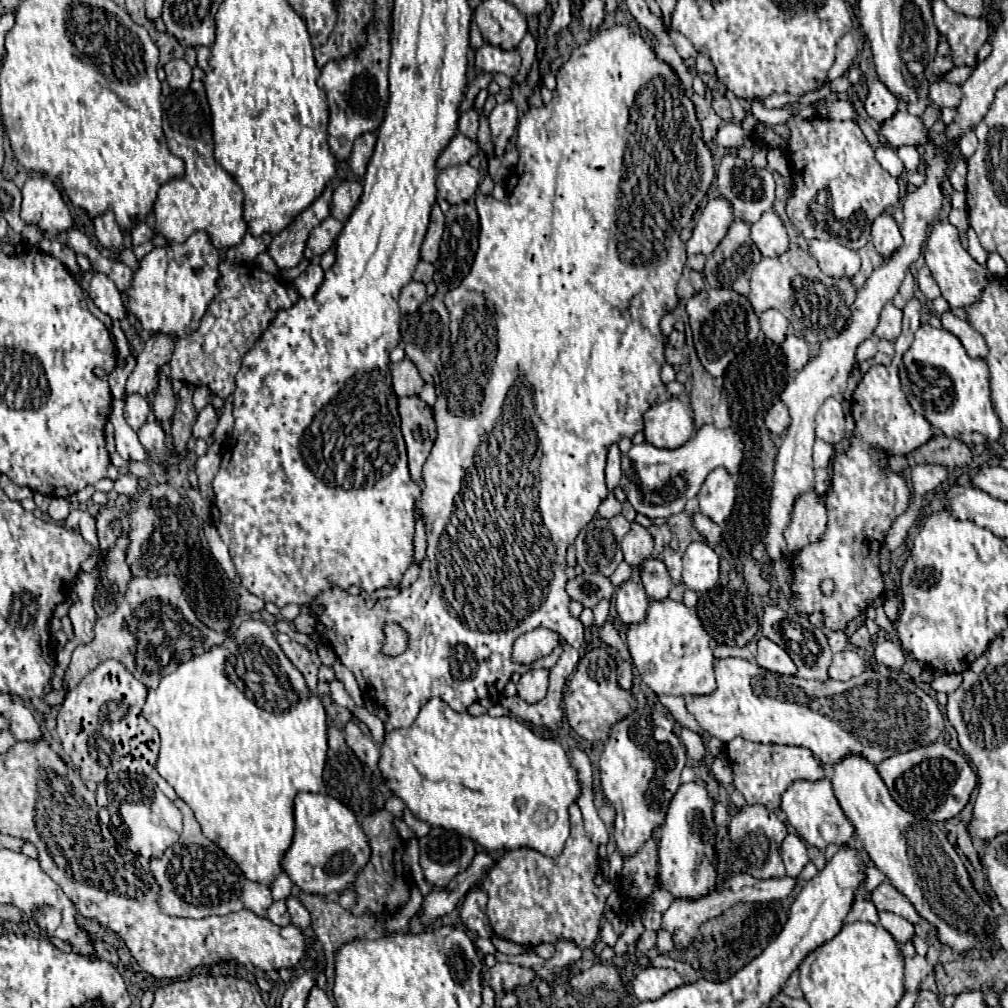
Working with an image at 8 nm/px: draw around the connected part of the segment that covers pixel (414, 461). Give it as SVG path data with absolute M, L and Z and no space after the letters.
M417 395L399 397L399 417L401 417L401 433L409 455L411 479L423 487L421 467L435 443L433 411Z

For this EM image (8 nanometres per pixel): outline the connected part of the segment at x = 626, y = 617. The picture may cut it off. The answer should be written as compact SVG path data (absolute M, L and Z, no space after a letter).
M629 579L623 585L619 585L617 595L615 595L615 607L617 607L619 619L625 625L635 623L635 621L643 621L645 611L647 611L647 603L649 603L649 597L645 595L641 583Z

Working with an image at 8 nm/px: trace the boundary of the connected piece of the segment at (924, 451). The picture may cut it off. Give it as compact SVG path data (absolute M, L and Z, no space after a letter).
M935 437L927 445L917 449L917 459L915 455L907 455L909 467L913 465L925 465L925 463L935 463L935 465L947 465L947 467L963 467L971 461L971 451L963 441L957 439L947 439L947 437Z

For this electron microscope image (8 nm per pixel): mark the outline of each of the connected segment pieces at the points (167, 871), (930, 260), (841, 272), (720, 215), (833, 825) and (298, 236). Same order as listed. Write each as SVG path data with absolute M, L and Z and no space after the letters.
M179 799L173 805L183 815L183 833L177 843L163 853L163 857L151 863L155 881L161 887L159 905L163 913L175 917L201 919L207 915L227 915L241 909L251 909L255 915L265 917L265 909L273 903L271 889L263 883L253 883L245 879L237 863L233 863L215 843L203 837L193 811Z
M935 221L935 223L931 225L929 237L927 237L927 241L925 241L923 255L925 255L927 267L931 269L933 279L937 281L937 285L939 285L939 289L941 289L941 297L943 297L951 307L967 307L967 305L971 305L973 301L977 301L979 295L981 295L981 289L983 289L985 283L991 279L991 273L989 273L985 267L977 265L977 263L971 259L971 255L961 247L957 227L953 227L953 225L947 223L947 221Z
M809 241L811 255L817 259L819 269L827 277L847 277L853 279L859 271L859 255L837 241Z
M711 199L701 211L693 235L687 241L687 255L711 255L733 221L733 209L725 199Z
M825 777L821 781L795 781L781 797L781 809L787 813L787 821L795 827L797 835L803 837L817 849L825 849L827 845L845 845L851 841L855 829L843 815L833 789L831 781Z
M327 187L321 193L321 197L313 201L313 205L309 205L301 215L295 217L295 221L287 229L283 229L279 235L273 237L267 253L275 259L279 269L291 269L301 263L303 249L311 229L317 227L329 215L331 197L333 189Z

